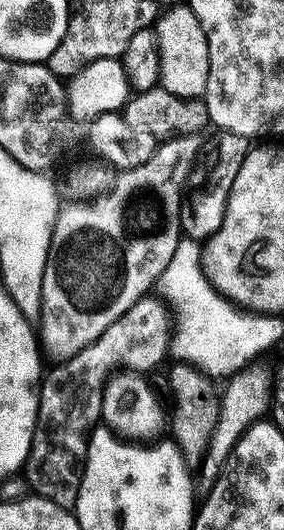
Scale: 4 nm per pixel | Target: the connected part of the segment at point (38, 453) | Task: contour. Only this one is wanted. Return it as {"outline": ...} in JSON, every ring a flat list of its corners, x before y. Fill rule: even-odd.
{"outline":[[147,296,120,316,92,344,76,356,59,362,38,387,38,419,30,451,26,457,24,477,29,489,39,498,52,500,61,510,73,511,78,503,82,468,86,465,86,445,90,431,102,417,102,393,115,372,147,372,164,358,162,318,153,310,155,299]]}

